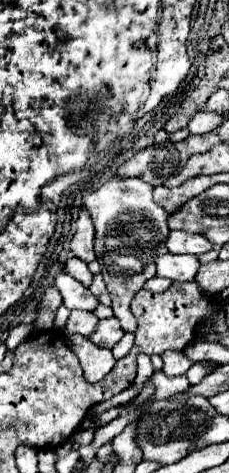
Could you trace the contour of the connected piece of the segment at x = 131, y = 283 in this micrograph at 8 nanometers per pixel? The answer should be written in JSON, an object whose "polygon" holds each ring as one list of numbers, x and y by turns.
{"polygon":[[113,177,101,189,87,193,83,207,89,211,95,225,95,255,101,265,101,275,107,283,107,291,113,299,111,307,115,317,121,321,123,331,135,333,137,321,129,305,135,293,143,289,143,283,155,277,157,253,167,253,165,241,169,237,169,213,153,201,153,185,141,179,119,177]]}

